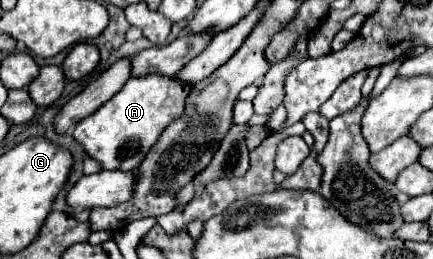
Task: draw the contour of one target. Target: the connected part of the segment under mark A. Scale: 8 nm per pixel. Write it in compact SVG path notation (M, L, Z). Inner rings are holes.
M147 74L133 76L127 84L97 112L79 120L73 136L83 144L87 154L103 164L103 168L123 168L135 170L143 162L143 156L151 150L155 140L163 134L163 128L183 116L185 100L191 92L193 84L175 84L171 76L163 74Z

